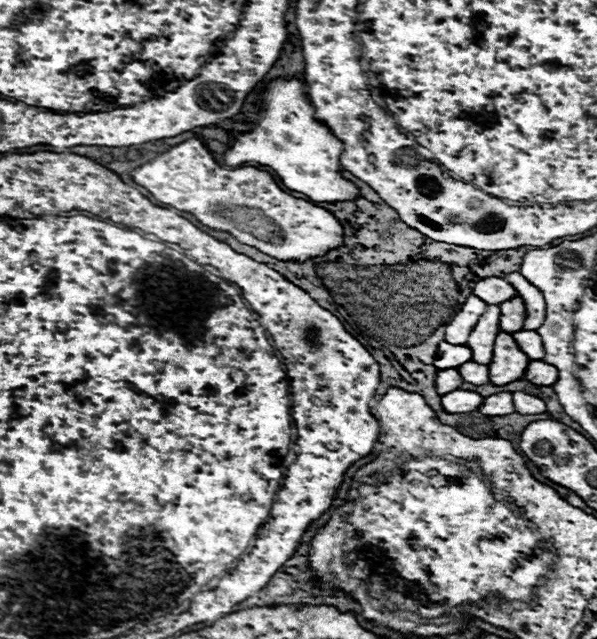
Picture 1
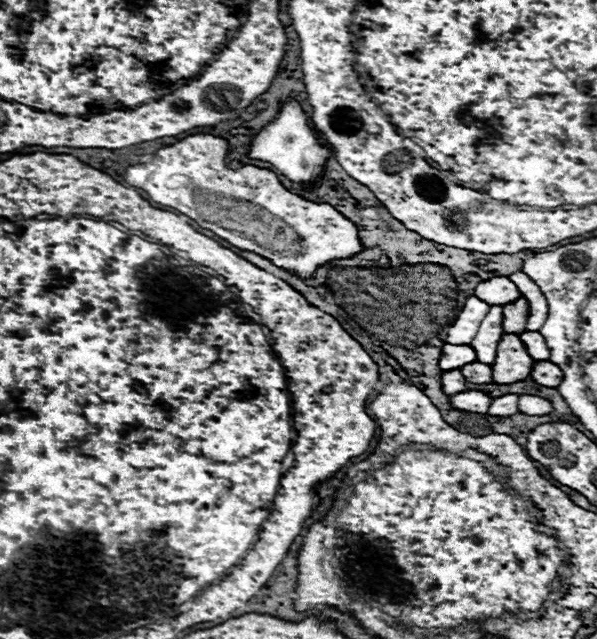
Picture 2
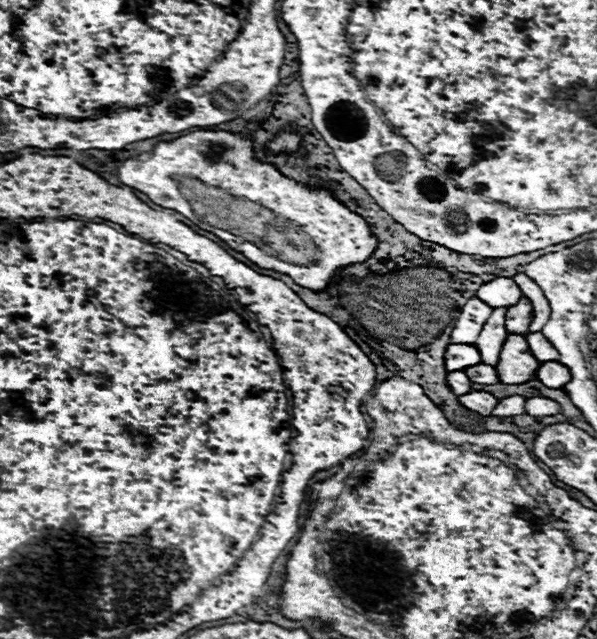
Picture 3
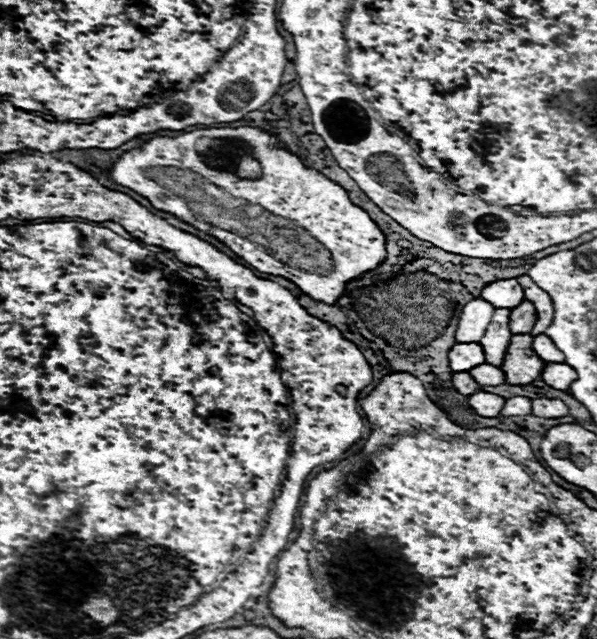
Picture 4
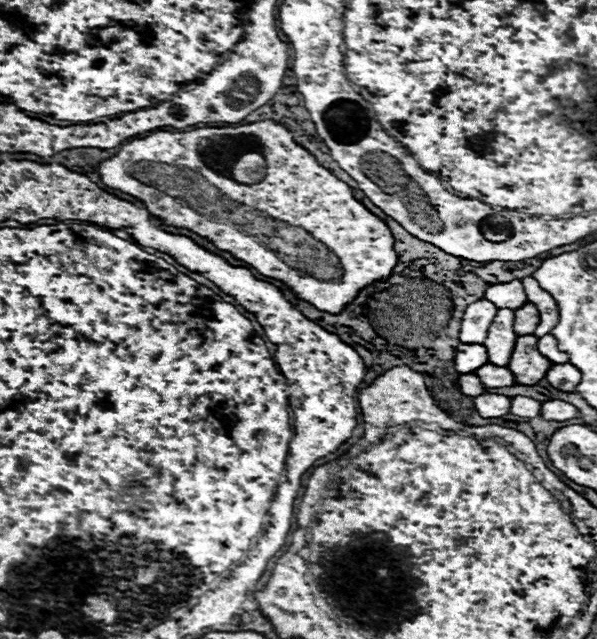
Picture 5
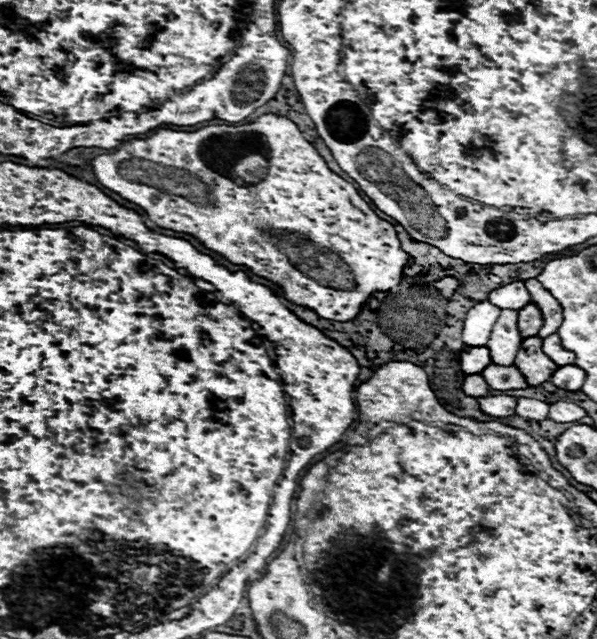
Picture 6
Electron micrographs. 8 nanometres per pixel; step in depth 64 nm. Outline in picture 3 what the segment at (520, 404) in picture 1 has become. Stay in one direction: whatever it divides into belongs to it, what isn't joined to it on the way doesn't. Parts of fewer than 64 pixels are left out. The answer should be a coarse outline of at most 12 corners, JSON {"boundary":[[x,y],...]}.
{"boundary":[[528,398],[530,416],[560,414],[560,404],[550,398]]}

